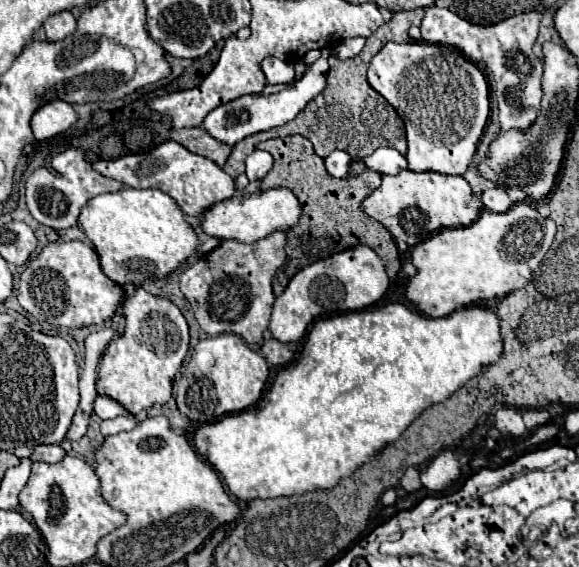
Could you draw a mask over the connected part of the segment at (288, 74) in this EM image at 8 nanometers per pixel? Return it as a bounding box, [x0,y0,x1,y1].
[262,57,294,85]

